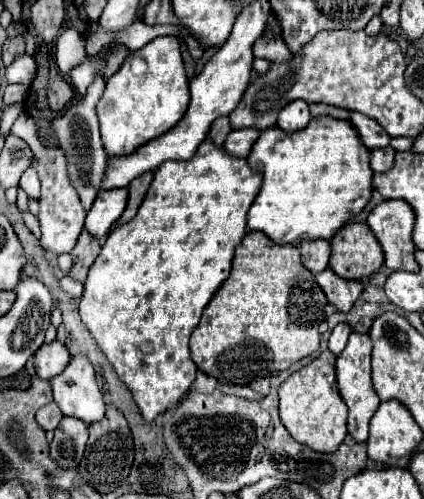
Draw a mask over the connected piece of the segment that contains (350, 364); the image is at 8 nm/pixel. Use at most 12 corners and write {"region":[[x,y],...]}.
{"region":[[353,332],[337,356],[349,436],[365,442],[381,402],[371,384],[371,340]]}

